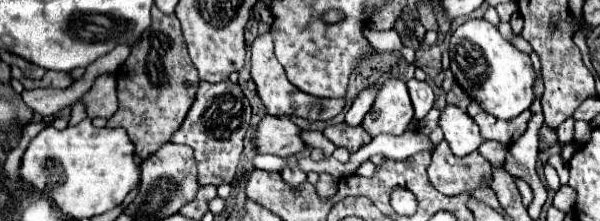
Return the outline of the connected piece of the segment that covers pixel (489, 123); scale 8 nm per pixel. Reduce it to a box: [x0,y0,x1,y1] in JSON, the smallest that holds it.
[468,100,532,146]

